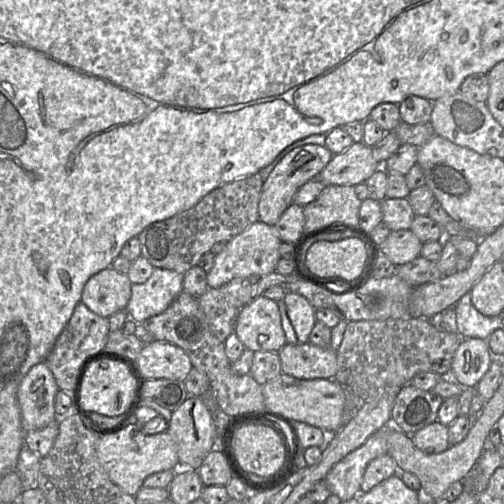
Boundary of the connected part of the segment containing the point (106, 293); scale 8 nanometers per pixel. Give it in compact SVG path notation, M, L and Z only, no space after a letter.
M110 266L86 282L81 302L95 314L108 318L126 308L131 297L131 285L127 274L118 272Z

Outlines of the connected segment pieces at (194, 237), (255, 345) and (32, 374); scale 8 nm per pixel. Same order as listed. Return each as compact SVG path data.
M259 172L234 180L217 187L195 206L150 224L137 236L141 244L141 255L153 267L184 274L196 266L215 243L229 241L259 221L258 206L262 186Z
M264 295L240 310L234 333L253 352L279 352L287 343L278 303Z
M47 364L32 366L19 384L17 401L24 433L56 422L55 396L59 388Z

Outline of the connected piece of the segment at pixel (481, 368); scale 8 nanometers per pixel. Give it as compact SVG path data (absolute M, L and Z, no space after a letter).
M464 338L456 350L451 373L455 382L466 387L476 387L491 365L487 340Z

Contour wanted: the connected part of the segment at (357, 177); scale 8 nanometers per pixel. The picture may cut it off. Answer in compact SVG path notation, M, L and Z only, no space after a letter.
M353 142L343 152L333 155L318 177L325 186L356 186L365 183L380 166L370 146Z

